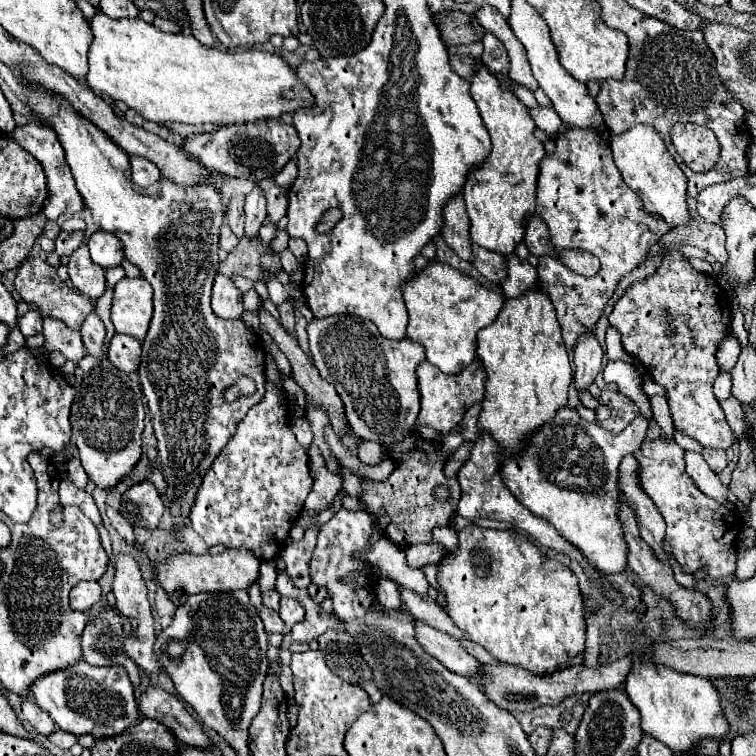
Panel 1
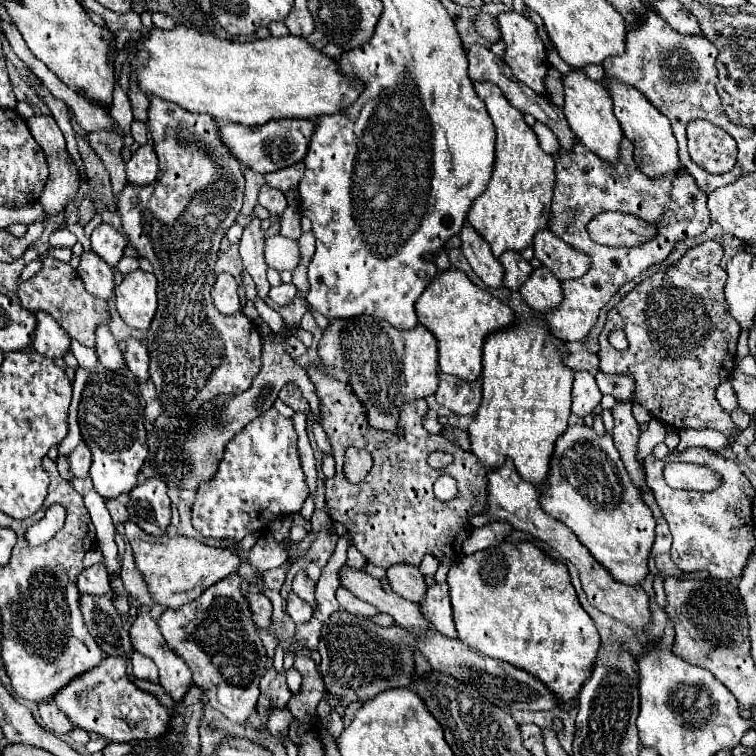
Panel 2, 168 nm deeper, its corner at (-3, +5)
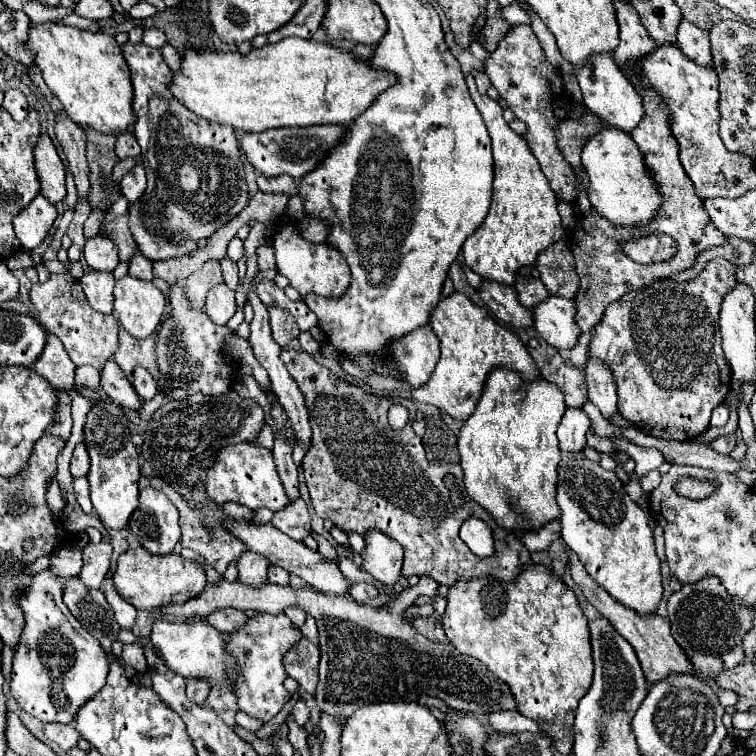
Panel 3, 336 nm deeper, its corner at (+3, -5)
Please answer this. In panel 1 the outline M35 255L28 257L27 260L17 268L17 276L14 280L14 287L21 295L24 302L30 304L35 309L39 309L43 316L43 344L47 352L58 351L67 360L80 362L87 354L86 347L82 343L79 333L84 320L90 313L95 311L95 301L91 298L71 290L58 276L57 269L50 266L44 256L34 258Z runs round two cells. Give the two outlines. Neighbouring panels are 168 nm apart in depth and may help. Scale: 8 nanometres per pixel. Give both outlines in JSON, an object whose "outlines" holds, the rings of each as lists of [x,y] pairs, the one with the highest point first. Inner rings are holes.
{"outlines":[[[[35,255],[28,257],[17,268],[17,276],[13,284],[17,293],[21,295],[24,302],[35,309],[39,309],[43,319],[54,319],[68,326],[68,329],[80,331],[86,317],[90,313],[94,313],[95,301],[66,286],[62,278],[58,276],[57,269],[50,266],[44,256],[41,255],[41,258],[34,257]]],[[[45,318],[43,319],[43,344],[47,352],[58,351],[67,360],[80,362],[87,354],[86,347],[82,343],[82,337],[78,330],[68,329],[62,322]]]]}

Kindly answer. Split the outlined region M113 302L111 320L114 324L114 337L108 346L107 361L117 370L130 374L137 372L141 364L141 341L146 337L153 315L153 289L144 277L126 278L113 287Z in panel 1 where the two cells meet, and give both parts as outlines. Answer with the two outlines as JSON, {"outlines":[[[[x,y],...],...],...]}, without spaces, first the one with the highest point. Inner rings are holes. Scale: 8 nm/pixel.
{"outlines":[[[[142,276],[124,277],[113,290],[111,320],[115,332],[142,341],[153,315],[152,286]]],[[[116,333],[109,344],[107,361],[126,374],[138,371],[141,364],[141,341],[130,335]]]]}

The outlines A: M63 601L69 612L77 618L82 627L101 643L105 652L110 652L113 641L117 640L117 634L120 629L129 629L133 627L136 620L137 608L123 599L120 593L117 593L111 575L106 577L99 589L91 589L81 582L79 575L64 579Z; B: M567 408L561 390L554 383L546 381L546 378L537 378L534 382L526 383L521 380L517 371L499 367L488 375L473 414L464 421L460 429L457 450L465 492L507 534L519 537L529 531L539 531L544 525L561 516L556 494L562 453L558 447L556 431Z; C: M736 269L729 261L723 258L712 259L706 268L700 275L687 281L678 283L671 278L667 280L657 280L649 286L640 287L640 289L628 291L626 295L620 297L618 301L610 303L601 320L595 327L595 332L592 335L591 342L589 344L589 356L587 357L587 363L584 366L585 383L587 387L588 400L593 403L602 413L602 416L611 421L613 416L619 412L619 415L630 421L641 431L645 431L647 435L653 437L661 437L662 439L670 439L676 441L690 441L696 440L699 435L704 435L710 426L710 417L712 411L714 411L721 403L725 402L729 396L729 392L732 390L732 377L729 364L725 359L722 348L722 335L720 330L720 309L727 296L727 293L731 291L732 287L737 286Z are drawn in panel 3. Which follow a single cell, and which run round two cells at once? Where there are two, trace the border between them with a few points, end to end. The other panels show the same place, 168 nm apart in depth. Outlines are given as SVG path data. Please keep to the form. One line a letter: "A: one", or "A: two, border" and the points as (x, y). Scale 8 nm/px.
A: two, border (100, 588), (111, 608), (120, 628)
B: one
C: two, border (589, 354), (596, 355), (608, 364), (616, 385), (616, 409), (618, 411)

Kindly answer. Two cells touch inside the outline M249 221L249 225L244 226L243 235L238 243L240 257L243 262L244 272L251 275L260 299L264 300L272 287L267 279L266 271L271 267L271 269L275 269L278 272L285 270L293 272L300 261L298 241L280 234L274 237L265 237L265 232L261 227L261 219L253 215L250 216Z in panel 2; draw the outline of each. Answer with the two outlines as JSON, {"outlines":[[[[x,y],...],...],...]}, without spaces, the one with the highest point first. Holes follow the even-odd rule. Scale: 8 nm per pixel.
{"outlines":[[[[250,216],[249,225],[244,226],[240,239],[240,257],[243,262],[244,272],[249,273],[255,282],[260,299],[265,299],[271,290],[271,285],[266,276],[268,267],[264,259],[265,232],[261,227],[261,219]]],[[[283,235],[266,237],[264,241],[264,259],[267,267],[275,271],[293,272],[300,261],[298,241]]]]}

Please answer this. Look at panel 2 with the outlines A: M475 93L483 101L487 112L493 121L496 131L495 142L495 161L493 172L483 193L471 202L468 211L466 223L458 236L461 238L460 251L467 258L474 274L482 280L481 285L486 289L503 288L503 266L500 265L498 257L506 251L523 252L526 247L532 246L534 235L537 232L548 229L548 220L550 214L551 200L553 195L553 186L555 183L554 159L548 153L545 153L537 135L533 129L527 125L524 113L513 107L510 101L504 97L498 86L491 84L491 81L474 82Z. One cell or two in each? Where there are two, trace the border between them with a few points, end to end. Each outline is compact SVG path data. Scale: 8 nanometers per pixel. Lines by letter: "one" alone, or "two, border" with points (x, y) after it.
A: two, border (466, 223), (486, 242), (491, 252), (497, 258)

